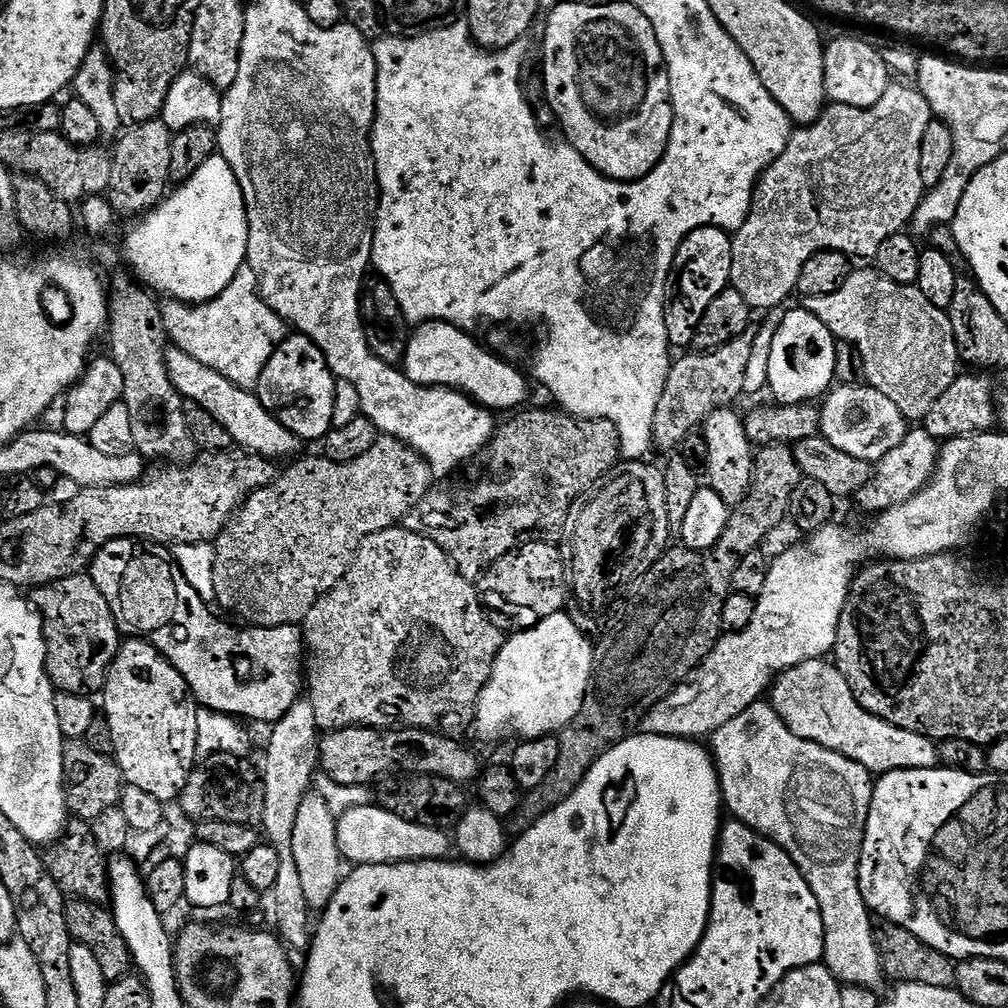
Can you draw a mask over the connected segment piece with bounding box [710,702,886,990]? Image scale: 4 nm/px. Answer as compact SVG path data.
M768 702L751 704L746 710L742 710L742 714L738 714L738 718L730 718L730 722L726 722L726 726L722 726L717 732L713 732L710 737L710 755L715 763L716 772L720 775L722 804L727 811L728 808L732 811L730 813L731 819L742 821L746 826L750 826L758 834L766 837L767 840L773 840L782 850L786 850L786 854L798 866L802 878L806 878L814 898L818 898L818 910L822 914L822 922L824 923L823 963L827 964L829 970L835 974L841 985L871 988L873 990L879 989L878 986L883 981L885 982L886 975L883 966L880 964L878 946L875 944L874 934L872 933L872 919L874 916L873 913L869 912L860 889L860 855L862 854L864 831L866 830L868 811L872 801L873 773L868 772L866 766L854 762L834 750L826 750L814 742L798 738L798 734L794 734L788 729L786 722L782 722L779 714L772 709L771 703Z

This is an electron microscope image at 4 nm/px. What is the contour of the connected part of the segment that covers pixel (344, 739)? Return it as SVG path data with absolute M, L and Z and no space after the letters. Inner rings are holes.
M340 728L320 736L320 763L323 775L342 786L371 785L389 774L437 776L461 786L475 781L482 763L456 738L427 728ZM372 780L372 781L371 781Z

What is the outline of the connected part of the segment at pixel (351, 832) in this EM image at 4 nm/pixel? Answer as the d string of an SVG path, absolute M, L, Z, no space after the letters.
M375 803L348 809L336 821L340 855L349 865L401 864L407 860L442 860L449 855L450 836L443 828L431 828L406 822L398 814L387 812Z

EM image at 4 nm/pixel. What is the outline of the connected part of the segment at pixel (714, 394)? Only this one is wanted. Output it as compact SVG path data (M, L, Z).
M755 331L743 332L734 342L726 346L717 348L715 352L702 352L684 356L677 359L668 372L668 381L662 390L662 398L658 398L657 413L654 414L654 432L652 434L653 445L659 450L674 451L683 443L685 437L693 433L716 409L723 409L731 405L732 392L728 387L732 384L732 379L739 377L742 372L742 357L746 358L750 350L754 350Z

